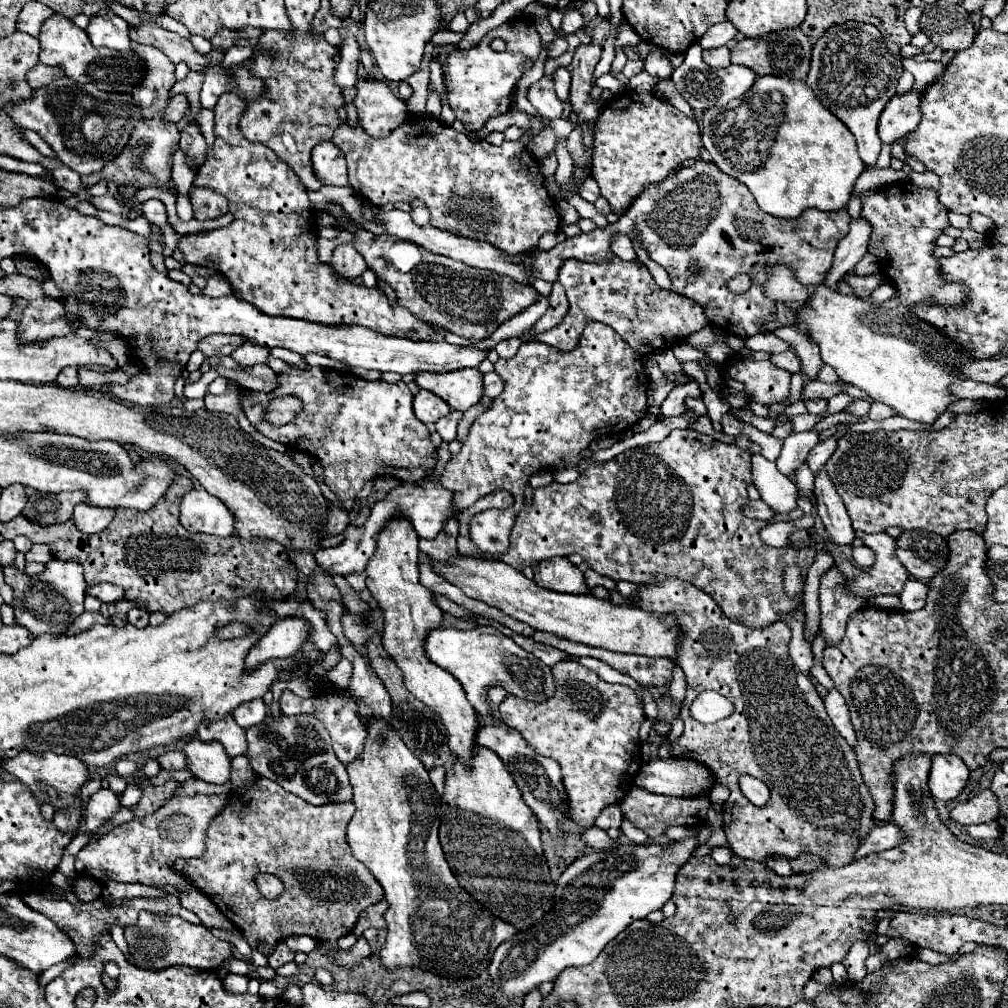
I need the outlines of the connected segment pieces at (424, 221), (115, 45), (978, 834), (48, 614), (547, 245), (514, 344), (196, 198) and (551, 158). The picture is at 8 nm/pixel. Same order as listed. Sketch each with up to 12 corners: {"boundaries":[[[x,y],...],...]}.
{"boundaries":[[[418,199],[412,201],[410,215],[420,227],[430,223],[430,211]],[[100,11],[86,29],[94,47],[130,53],[128,23]],[[996,821],[970,825],[968,835],[974,839],[998,839]],[[76,561],[38,575],[4,567],[16,621],[32,635],[64,633],[84,613]],[[564,231],[548,233],[540,239],[538,249],[548,251],[566,239]],[[518,337],[500,341],[494,349],[500,357],[516,355],[522,341]],[[192,189],[194,219],[220,217],[228,201],[216,191]],[[546,155],[540,161],[544,177],[552,177],[558,167],[556,155]]]}

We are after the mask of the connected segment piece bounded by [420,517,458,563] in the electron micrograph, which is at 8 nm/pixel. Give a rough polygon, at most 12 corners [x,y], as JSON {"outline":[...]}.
{"outline":[[448,519],[436,539],[420,541],[420,551],[434,561],[458,555],[458,521]]}

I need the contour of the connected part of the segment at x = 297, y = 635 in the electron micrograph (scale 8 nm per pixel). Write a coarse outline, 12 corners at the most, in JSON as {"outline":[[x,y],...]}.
{"outline":[[280,617],[248,651],[248,673],[296,655],[310,623]]}

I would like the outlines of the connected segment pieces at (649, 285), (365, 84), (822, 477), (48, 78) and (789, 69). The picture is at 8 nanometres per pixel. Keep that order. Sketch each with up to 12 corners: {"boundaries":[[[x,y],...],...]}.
{"boundaries":[[[566,259],[570,311],[536,339],[576,347],[588,321],[644,357],[708,325],[636,261]],[[386,81],[356,89],[358,119],[370,135],[388,135],[408,117]],[[826,469],[816,475],[818,515],[840,547],[854,541],[854,529]],[[38,63],[28,73],[28,83],[42,89],[48,83],[62,79],[60,67]],[[800,29],[742,39],[732,63],[806,79],[812,43]]]}

